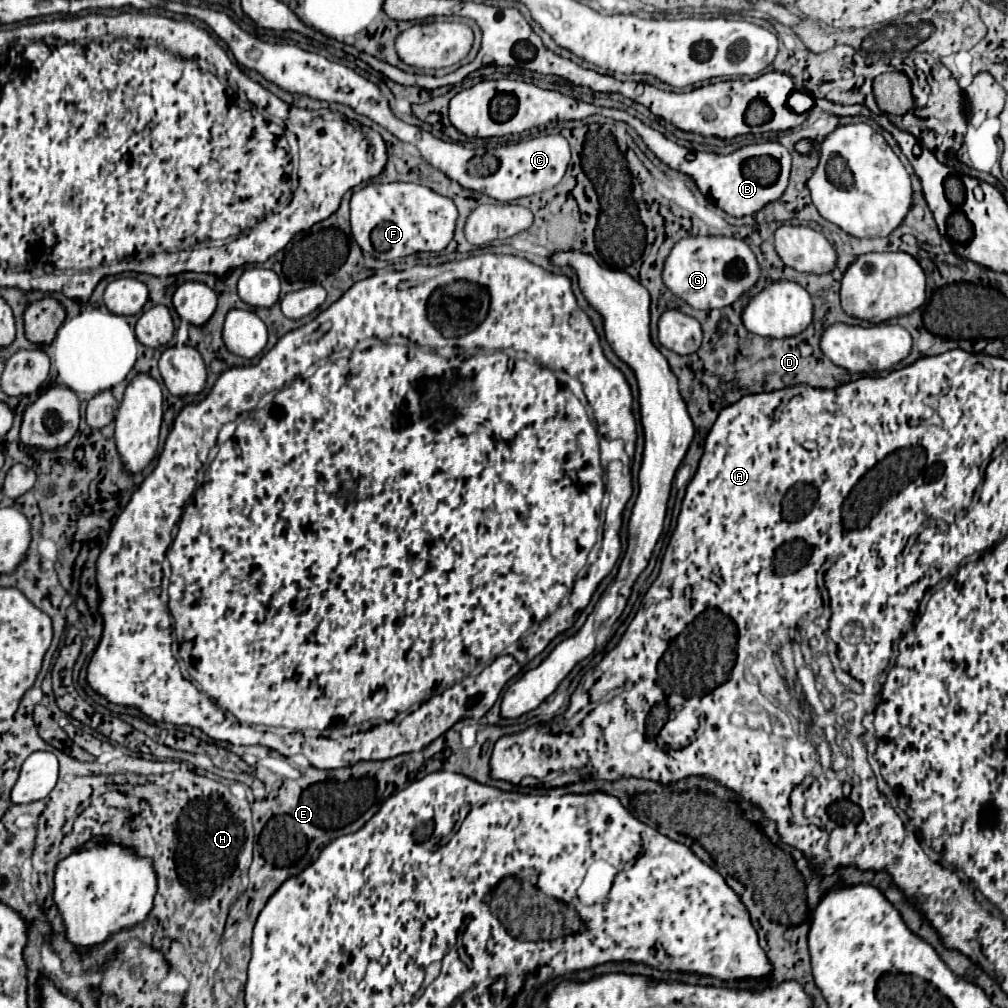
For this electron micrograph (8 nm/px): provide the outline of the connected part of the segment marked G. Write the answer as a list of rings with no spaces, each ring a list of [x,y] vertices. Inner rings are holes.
[[[700,237],[680,239],[664,261],[664,285],[694,309],[716,309],[732,305],[744,291],[758,281],[758,263],[752,249],[736,237]]]

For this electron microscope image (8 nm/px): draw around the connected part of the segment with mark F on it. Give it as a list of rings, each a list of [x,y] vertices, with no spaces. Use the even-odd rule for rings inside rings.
[[[370,183],[352,193],[350,225],[356,243],[372,257],[394,261],[420,251],[442,251],[454,237],[456,205],[418,183]]]

